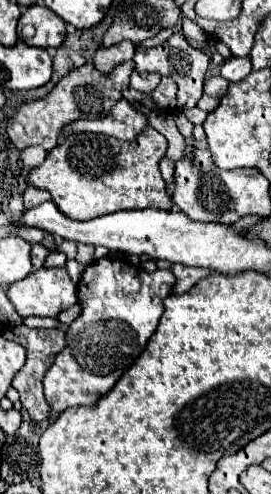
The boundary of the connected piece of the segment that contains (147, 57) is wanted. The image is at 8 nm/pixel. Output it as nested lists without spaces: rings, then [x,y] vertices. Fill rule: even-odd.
[[[173,33],[159,47],[137,49],[133,61],[135,61],[135,69],[139,73],[141,71],[147,71],[147,73],[157,71],[161,77],[171,77],[177,83],[177,107],[179,109],[191,109],[201,99],[201,95],[203,95],[203,83],[205,83],[205,73],[209,69],[209,55],[205,55],[199,49],[193,49],[181,33]]]

